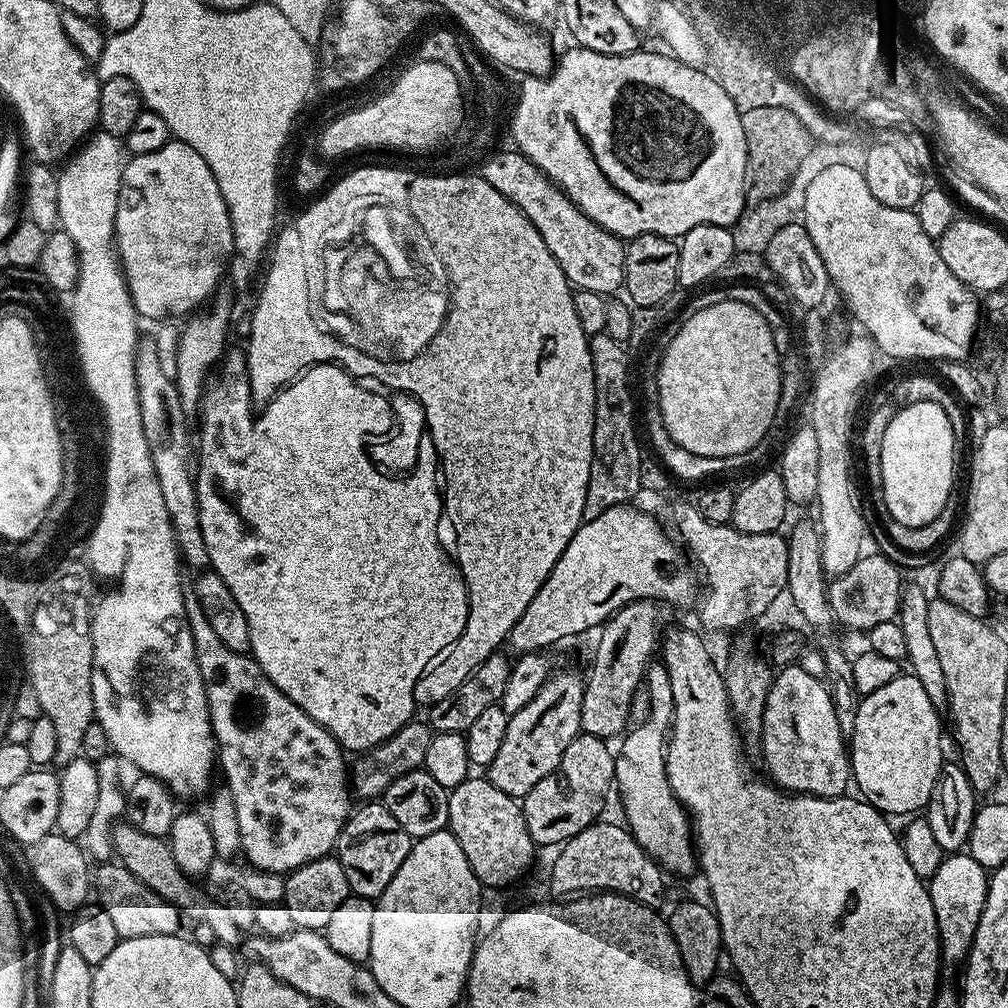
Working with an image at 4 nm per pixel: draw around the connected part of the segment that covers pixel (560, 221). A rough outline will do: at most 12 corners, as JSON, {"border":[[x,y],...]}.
{"border":[[514,148],[478,174],[526,214],[573,287],[623,287],[626,246]]}

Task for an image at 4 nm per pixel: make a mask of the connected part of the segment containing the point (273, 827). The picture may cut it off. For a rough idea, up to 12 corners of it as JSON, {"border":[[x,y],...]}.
{"border":[[184,617],[242,856],[287,874],[354,811],[345,749]]}

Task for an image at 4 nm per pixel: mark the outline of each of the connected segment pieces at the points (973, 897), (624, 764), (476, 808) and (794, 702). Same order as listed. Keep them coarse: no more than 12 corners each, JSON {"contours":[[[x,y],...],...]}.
{"contours":[[[945,855],[927,881],[945,965],[968,959],[989,869]],[[644,673],[648,717],[615,753],[623,823],[665,873],[698,868],[688,809],[668,781],[674,690]],[[487,778],[449,791],[447,831],[485,889],[538,852],[517,797]],[[775,673],[764,711],[771,783],[849,791],[850,752],[825,681]]]}

